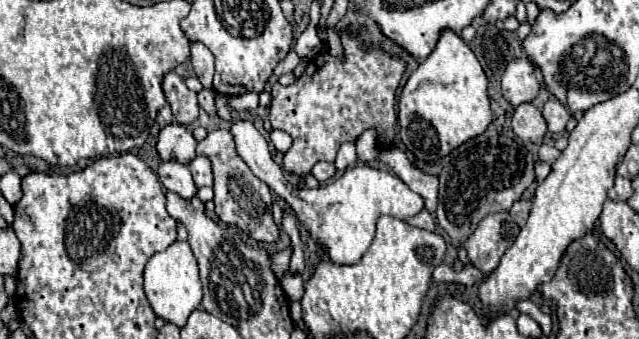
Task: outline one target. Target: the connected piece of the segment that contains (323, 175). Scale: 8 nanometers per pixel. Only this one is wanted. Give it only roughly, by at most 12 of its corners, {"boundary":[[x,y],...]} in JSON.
{"boundary":[[316,163],[312,175],[324,183],[336,173],[334,163]]}

